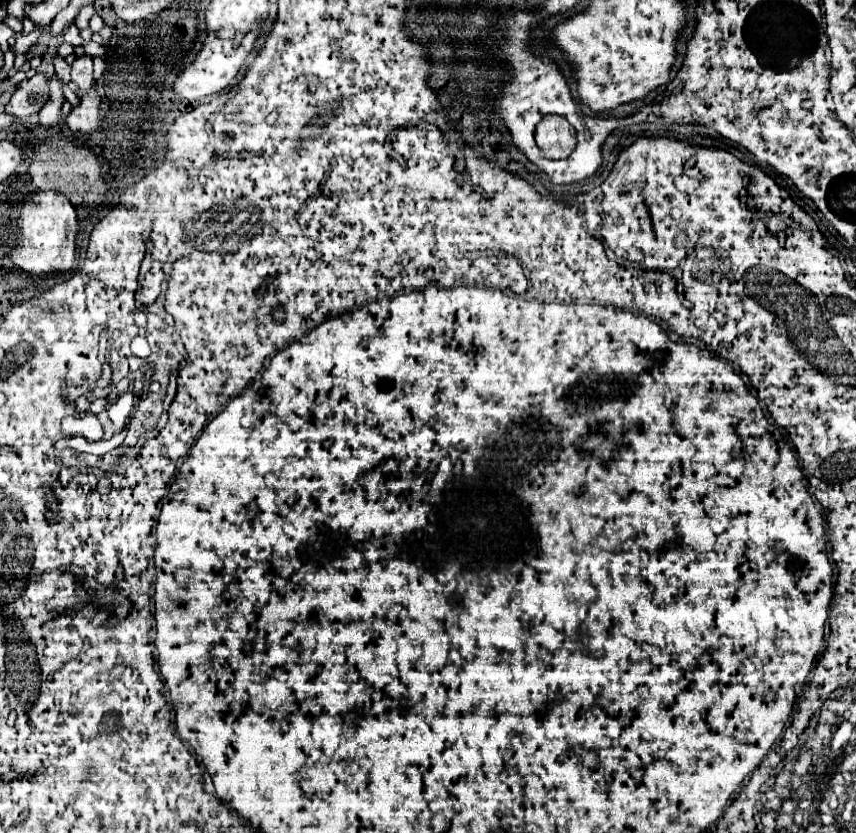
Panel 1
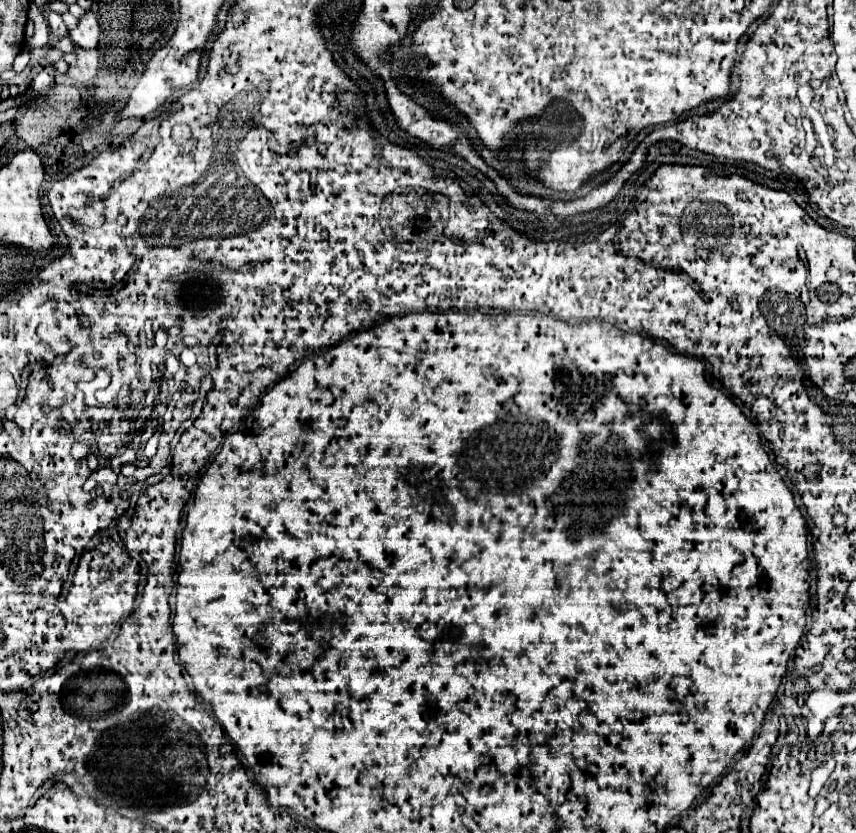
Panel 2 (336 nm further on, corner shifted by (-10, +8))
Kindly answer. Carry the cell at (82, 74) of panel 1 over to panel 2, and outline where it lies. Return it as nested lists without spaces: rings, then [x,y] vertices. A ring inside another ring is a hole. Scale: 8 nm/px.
[[[86,11],[82,17],[80,17],[80,23],[76,29],[70,31],[70,39],[84,47],[84,49],[94,49],[100,41],[100,25],[98,25],[98,19],[92,11]]]

